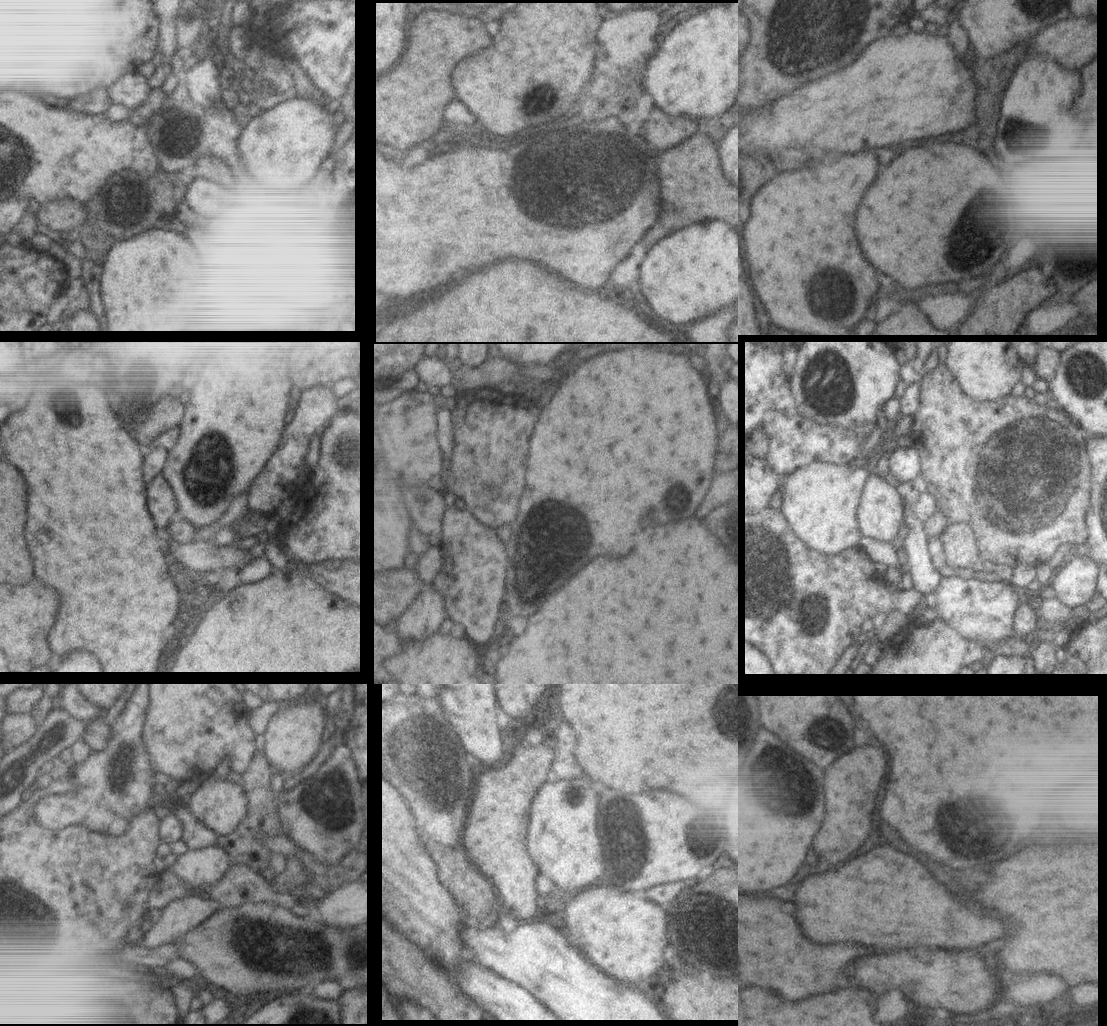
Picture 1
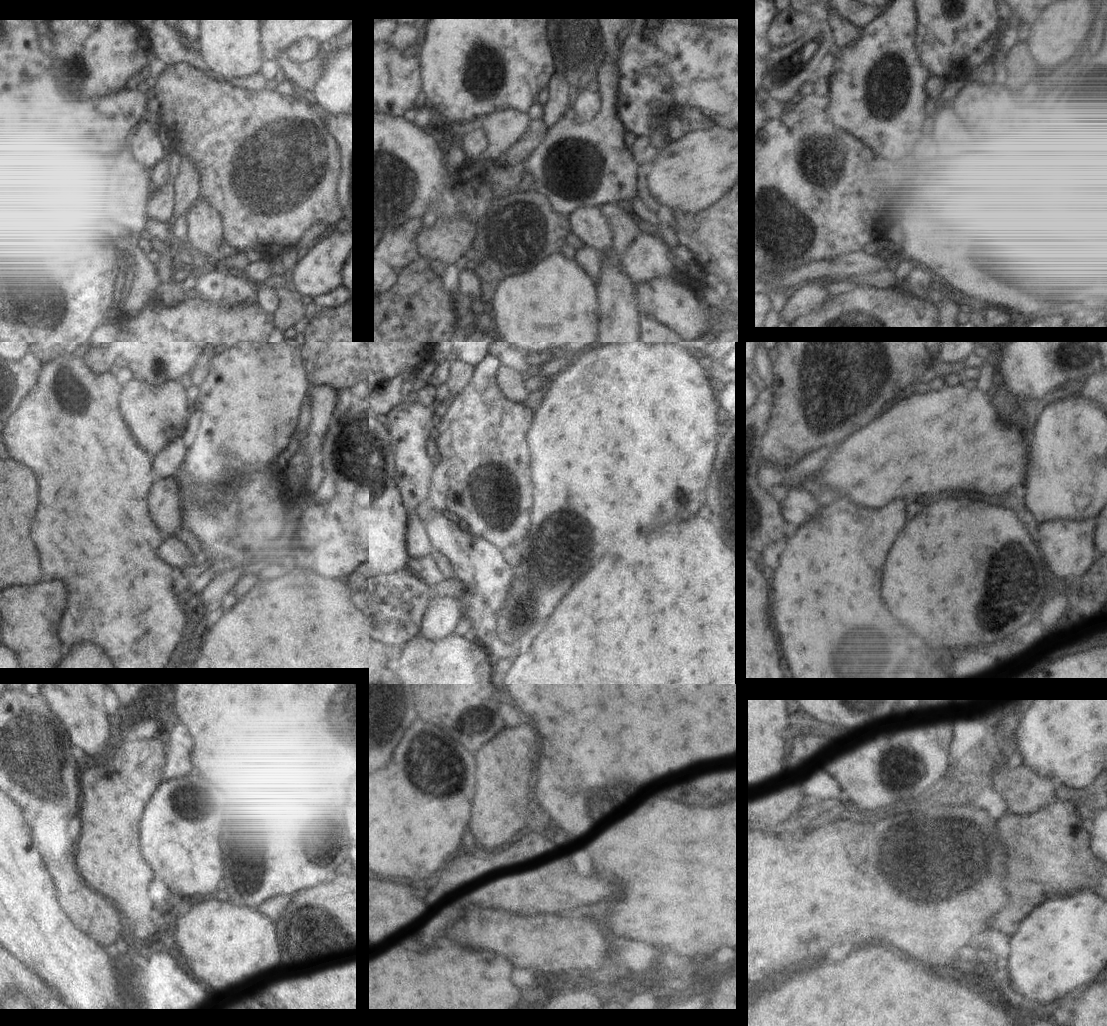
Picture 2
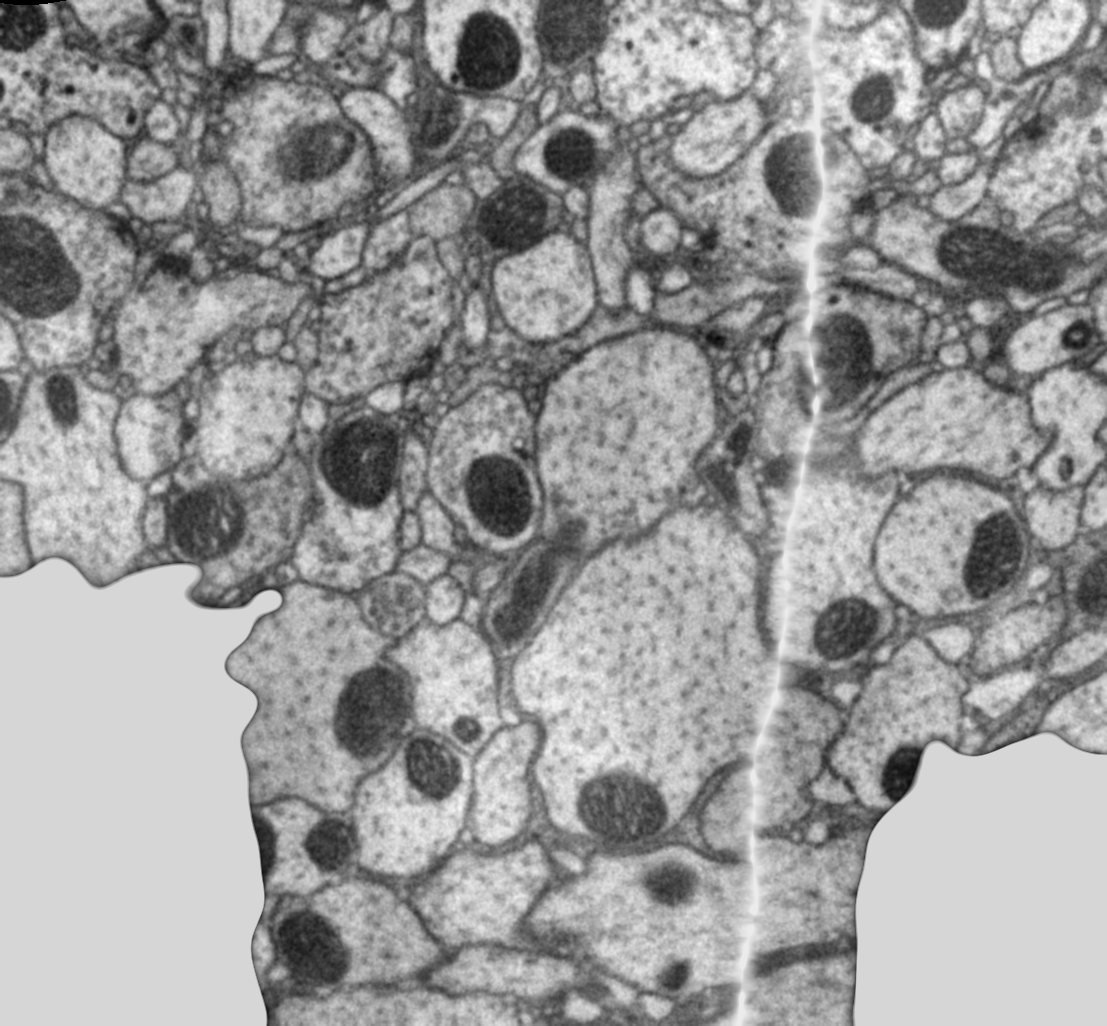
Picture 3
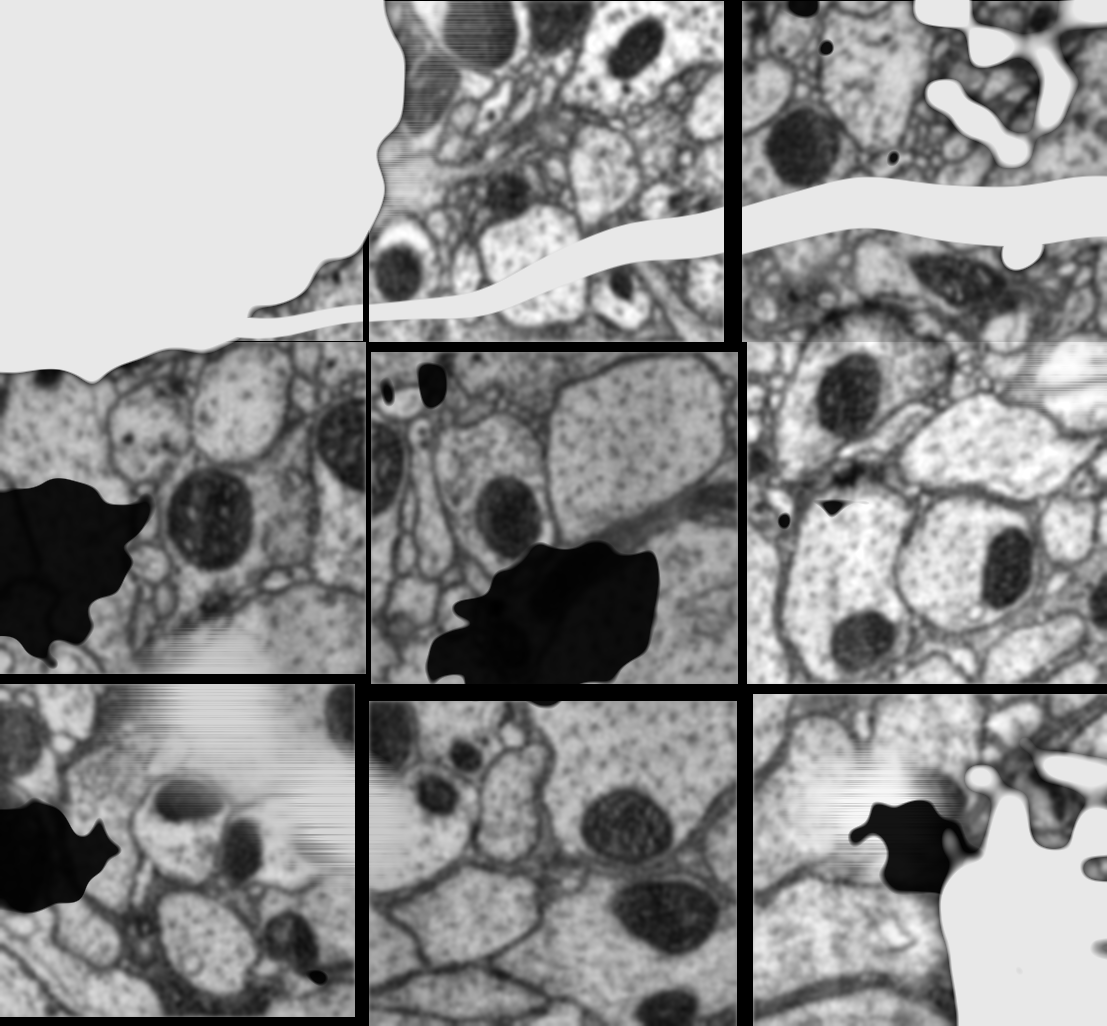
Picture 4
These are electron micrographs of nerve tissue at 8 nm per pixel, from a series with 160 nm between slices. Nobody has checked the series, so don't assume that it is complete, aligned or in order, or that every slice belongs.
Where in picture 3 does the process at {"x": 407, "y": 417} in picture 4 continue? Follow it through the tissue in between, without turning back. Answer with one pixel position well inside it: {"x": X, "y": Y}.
{"x": 388, "y": 400}

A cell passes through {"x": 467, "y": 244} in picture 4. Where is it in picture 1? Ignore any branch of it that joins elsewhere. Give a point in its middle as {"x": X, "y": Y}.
{"x": 474, "y": 351}

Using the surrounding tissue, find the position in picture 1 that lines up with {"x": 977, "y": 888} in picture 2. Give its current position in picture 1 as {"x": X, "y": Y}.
{"x": 615, "y": 213}

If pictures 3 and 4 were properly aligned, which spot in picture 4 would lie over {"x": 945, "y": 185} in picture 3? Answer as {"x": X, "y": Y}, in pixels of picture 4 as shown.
{"x": 944, "y": 165}

